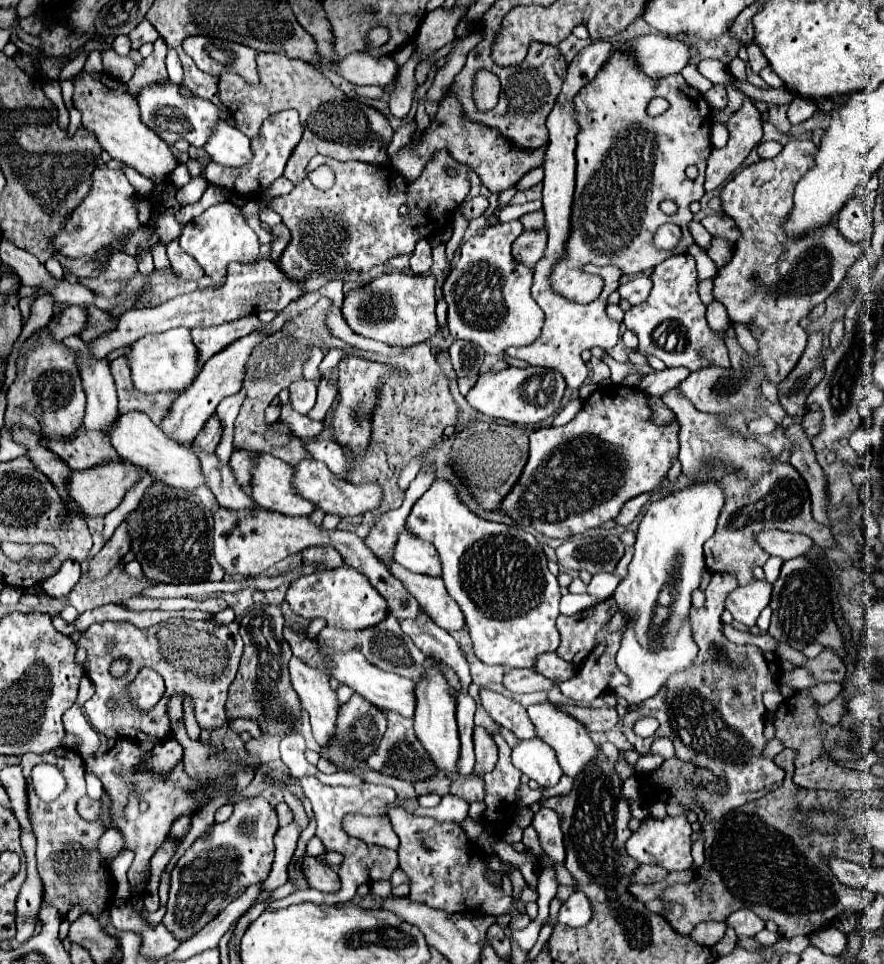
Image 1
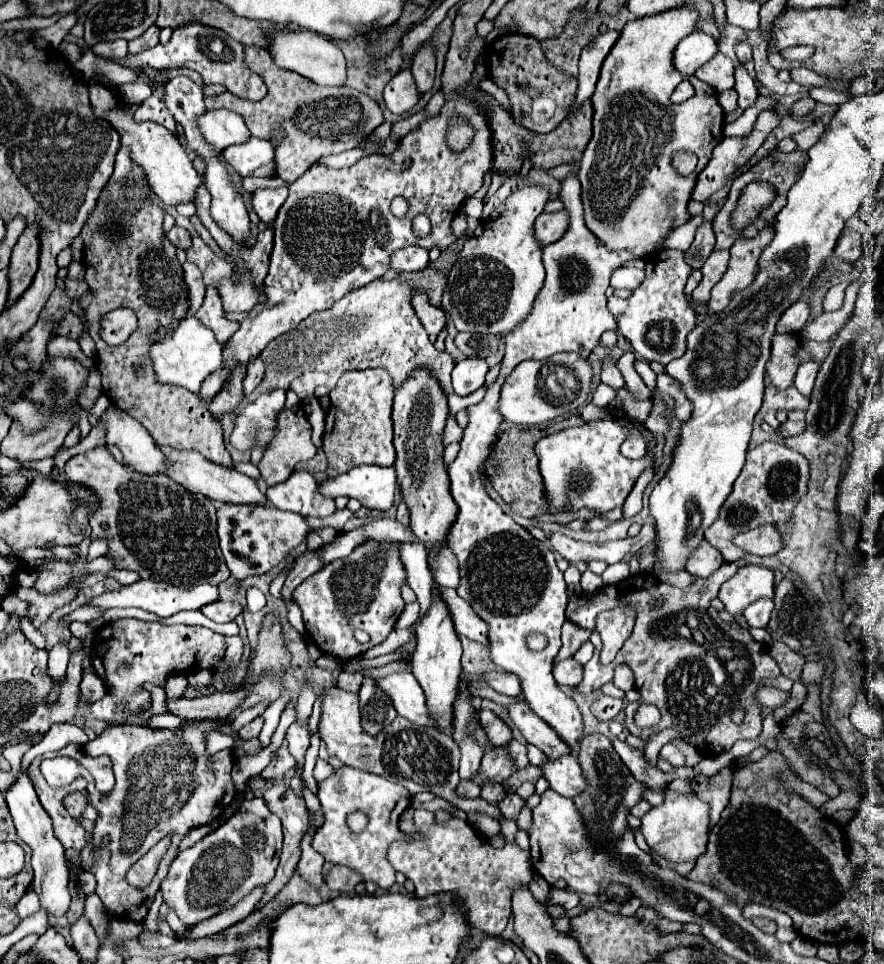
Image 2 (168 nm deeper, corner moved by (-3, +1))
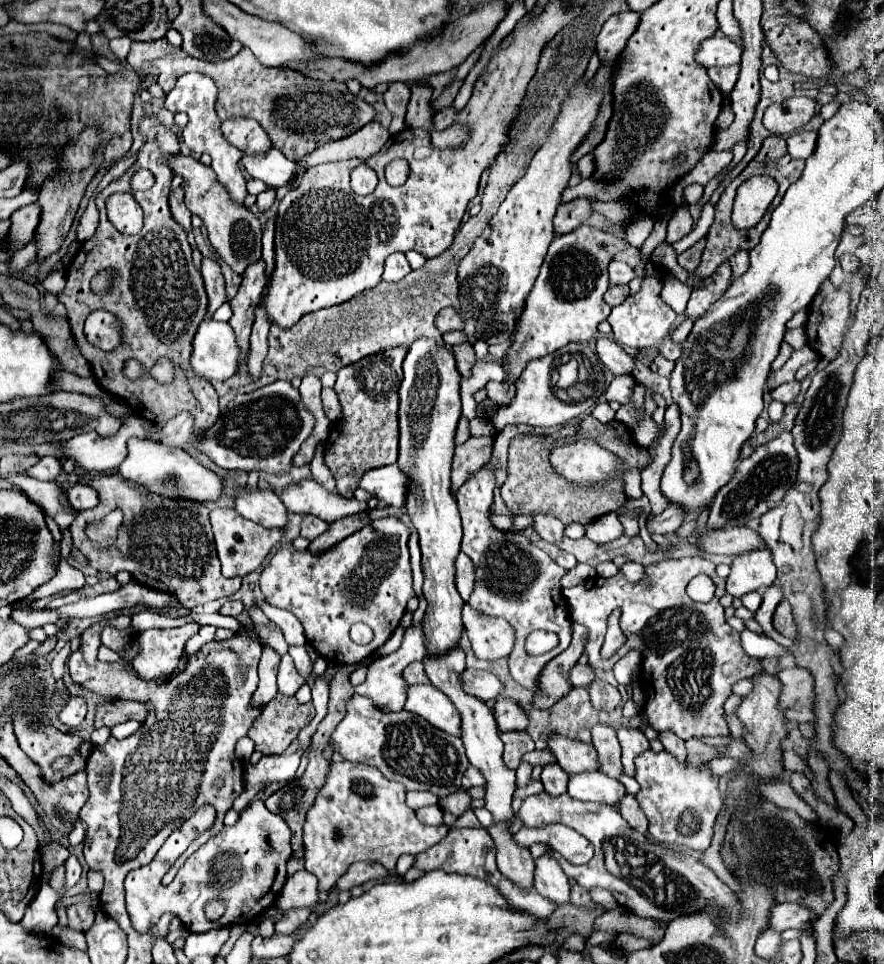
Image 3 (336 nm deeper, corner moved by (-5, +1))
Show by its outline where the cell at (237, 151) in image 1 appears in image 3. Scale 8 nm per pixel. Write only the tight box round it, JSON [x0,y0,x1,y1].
[241,149,297,189]

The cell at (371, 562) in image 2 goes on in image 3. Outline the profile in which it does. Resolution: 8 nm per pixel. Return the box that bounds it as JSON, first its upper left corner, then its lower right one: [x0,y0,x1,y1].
[259,517,415,665]

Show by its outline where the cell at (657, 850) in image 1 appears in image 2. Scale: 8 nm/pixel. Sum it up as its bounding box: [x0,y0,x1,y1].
[641,789,709,863]

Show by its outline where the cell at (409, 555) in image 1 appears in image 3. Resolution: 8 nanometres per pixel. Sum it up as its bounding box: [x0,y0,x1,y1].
[457,553,475,601]

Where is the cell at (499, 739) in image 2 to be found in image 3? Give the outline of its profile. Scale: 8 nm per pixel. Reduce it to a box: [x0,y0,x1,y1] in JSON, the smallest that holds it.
[493,699,527,731]

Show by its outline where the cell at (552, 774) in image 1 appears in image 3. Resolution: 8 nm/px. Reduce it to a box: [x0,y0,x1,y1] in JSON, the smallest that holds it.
[567,771,627,807]

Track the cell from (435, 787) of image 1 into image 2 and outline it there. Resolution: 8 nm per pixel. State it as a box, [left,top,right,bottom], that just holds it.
[457,781,479,799]

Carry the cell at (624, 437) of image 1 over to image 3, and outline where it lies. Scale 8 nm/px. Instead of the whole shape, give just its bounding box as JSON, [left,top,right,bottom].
[551,439,619,485]

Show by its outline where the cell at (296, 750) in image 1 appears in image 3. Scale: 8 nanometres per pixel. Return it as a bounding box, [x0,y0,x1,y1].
[289,647,313,679]

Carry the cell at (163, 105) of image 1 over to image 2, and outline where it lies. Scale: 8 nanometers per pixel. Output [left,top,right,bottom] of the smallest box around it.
[197,109,251,151]

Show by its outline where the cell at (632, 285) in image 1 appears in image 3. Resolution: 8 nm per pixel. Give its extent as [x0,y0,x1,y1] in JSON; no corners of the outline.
[609,261,635,283]

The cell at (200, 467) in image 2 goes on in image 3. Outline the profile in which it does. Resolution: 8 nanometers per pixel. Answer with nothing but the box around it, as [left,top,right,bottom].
[235,487,289,529]

